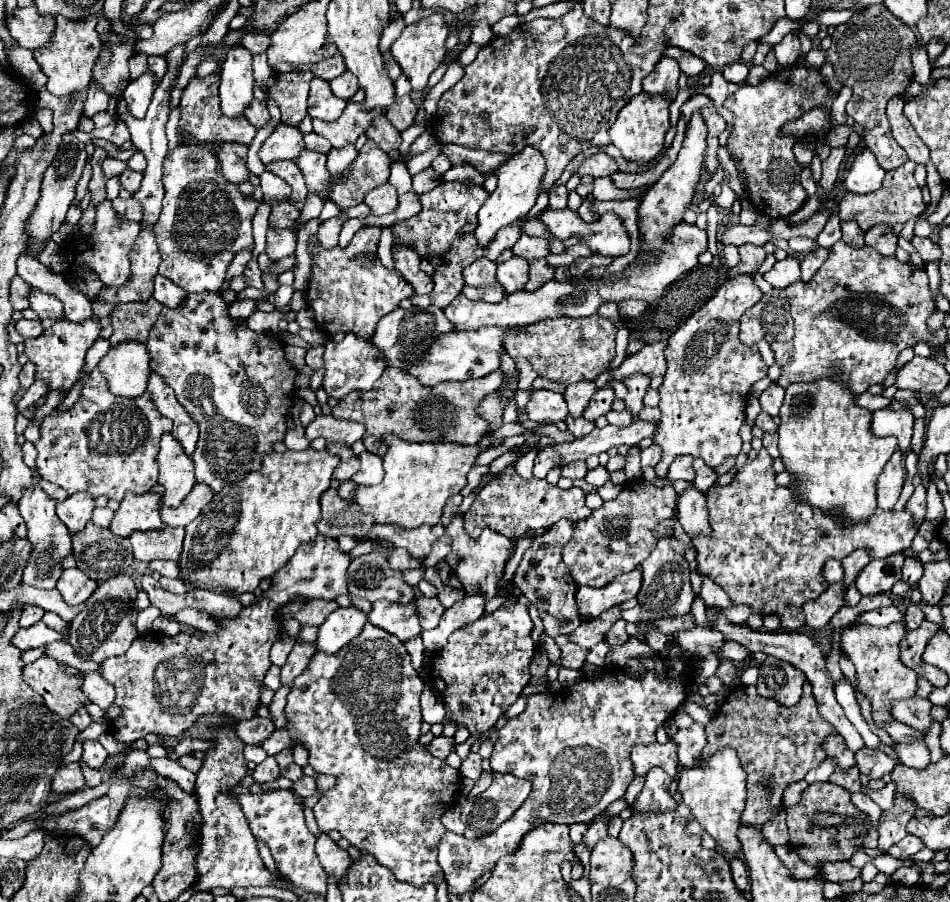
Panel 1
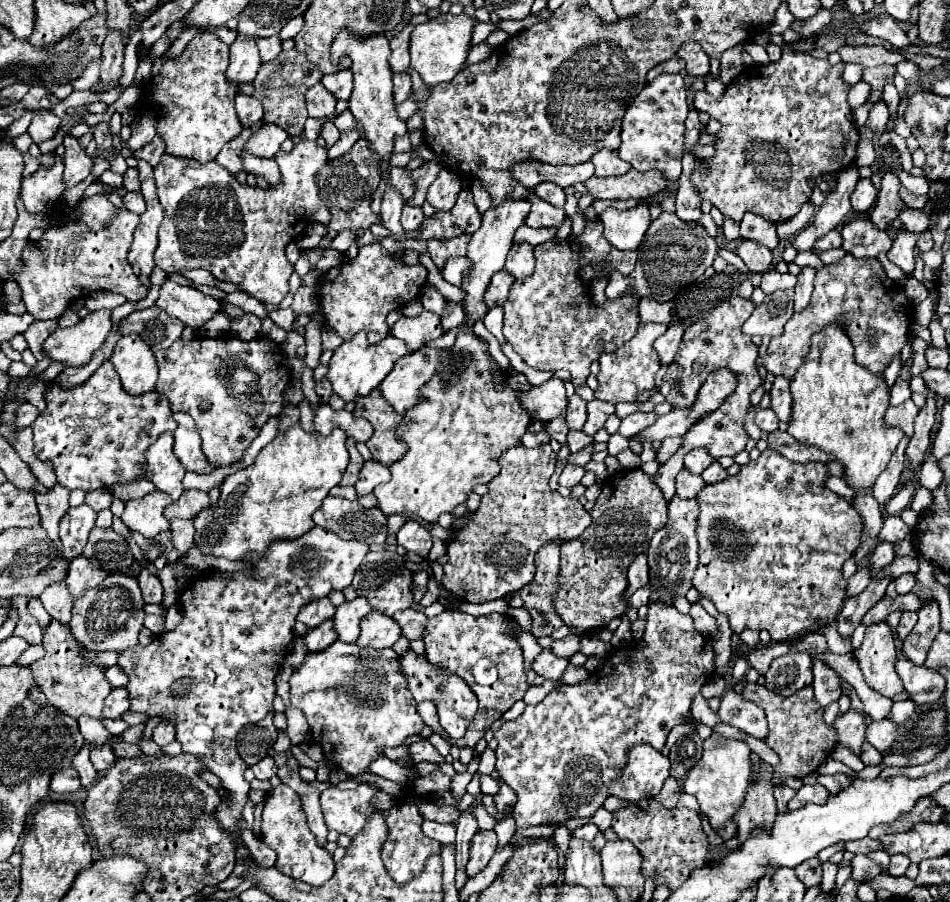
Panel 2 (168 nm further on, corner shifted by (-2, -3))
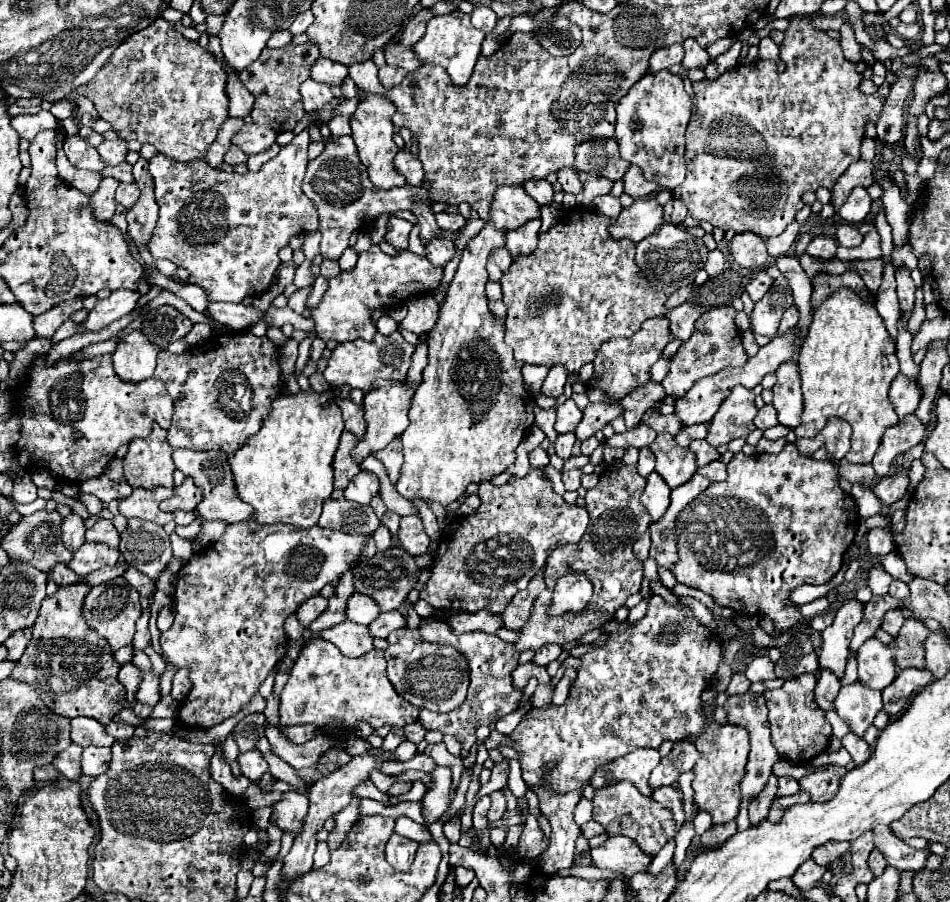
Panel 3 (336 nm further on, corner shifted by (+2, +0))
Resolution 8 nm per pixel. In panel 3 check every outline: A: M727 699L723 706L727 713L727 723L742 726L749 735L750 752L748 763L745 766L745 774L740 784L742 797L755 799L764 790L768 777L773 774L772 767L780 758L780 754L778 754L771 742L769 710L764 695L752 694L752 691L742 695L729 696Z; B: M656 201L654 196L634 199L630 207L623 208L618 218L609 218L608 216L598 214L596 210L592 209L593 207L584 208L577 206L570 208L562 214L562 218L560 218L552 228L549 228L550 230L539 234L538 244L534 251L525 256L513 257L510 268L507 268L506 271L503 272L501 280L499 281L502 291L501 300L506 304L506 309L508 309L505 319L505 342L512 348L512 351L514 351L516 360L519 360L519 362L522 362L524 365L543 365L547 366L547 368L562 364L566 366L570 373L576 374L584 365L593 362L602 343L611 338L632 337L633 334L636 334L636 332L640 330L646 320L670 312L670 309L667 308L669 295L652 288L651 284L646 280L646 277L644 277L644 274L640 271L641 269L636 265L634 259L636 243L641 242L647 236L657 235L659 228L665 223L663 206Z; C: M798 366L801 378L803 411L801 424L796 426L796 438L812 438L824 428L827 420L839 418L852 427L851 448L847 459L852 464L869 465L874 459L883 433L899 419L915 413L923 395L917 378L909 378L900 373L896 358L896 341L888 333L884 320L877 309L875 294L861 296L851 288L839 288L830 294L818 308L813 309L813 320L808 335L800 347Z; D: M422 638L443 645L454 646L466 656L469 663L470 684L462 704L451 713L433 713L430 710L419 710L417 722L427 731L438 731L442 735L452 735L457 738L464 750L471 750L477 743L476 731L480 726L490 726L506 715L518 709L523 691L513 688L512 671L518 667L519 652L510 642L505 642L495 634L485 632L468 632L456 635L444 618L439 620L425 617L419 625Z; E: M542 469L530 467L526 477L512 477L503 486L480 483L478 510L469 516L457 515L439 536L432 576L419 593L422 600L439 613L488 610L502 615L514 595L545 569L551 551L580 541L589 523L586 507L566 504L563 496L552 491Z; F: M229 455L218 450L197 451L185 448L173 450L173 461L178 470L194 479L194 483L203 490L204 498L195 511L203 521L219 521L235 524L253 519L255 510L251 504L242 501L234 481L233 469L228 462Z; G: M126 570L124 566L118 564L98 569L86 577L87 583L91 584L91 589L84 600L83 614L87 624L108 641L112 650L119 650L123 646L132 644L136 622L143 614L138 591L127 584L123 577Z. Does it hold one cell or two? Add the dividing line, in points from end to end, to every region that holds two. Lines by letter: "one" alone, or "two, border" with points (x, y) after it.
A: one
B: two, border (617, 218), (609, 227), (609, 233), (617, 238), (629, 237), (635, 243)
C: two, border (899, 372), (891, 381), (888, 391), (893, 409), (899, 418)
D: one
E: one
F: one
G: two, border (122, 575), (120, 574), (91, 587)

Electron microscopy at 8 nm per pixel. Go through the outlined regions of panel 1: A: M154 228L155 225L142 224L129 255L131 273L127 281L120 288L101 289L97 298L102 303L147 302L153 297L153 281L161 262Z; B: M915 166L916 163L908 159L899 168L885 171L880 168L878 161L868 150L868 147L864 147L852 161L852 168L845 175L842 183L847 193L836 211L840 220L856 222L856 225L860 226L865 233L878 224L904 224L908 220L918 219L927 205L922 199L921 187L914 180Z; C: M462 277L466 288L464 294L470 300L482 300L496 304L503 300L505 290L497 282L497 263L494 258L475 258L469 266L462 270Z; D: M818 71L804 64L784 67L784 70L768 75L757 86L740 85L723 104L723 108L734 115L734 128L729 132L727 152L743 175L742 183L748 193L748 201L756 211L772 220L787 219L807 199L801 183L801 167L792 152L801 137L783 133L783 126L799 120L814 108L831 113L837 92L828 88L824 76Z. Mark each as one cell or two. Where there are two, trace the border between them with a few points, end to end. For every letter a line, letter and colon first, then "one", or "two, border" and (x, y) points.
A: one
B: two, border (885, 171), (878, 189), (863, 194), (847, 192)
C: two, border (497, 282), (482, 285), (468, 286)
D: one

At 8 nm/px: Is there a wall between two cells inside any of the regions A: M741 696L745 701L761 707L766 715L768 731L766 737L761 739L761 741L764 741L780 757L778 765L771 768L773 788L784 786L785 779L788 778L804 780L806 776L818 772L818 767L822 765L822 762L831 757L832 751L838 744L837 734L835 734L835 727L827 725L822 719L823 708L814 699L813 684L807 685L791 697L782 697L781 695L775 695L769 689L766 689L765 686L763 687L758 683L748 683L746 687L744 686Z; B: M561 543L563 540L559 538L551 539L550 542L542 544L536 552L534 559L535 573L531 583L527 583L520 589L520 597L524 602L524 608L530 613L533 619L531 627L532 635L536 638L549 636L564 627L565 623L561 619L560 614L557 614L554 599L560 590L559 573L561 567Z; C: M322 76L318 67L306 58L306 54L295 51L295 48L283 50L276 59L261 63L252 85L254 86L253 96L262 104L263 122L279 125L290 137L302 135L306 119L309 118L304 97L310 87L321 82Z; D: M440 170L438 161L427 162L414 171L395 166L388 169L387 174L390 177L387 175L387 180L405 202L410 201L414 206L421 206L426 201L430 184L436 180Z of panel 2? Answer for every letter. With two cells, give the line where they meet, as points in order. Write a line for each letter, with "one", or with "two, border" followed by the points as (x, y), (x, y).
A: one
B: one
C: one
D: two, border (410, 171), (408, 174), (413, 189), (410, 201)

